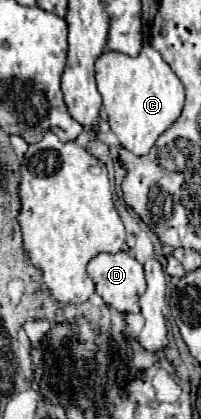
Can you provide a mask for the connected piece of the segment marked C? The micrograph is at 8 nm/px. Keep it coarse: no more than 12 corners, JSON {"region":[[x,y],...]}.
{"region":[[153,46],[105,50],[95,80],[135,156],[181,114],[183,84]]}

